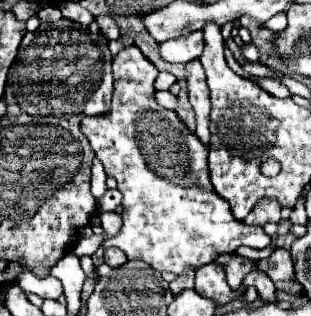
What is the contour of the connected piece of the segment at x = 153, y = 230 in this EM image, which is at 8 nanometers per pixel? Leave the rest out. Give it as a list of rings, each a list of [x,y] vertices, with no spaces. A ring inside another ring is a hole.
[[[128,46],[114,56],[112,72],[114,96],[110,112],[102,116],[84,116],[80,124],[80,130],[88,138],[96,158],[104,164],[106,176],[116,178],[118,190],[124,196],[124,224],[116,236],[102,242],[102,248],[120,248],[128,260],[142,260],[158,272],[168,270],[174,274],[184,272],[186,266],[200,268],[212,262],[218,254],[234,252],[238,246],[266,248],[270,244],[270,236],[266,236],[260,226],[246,226],[238,222],[230,212],[230,204],[216,194],[208,172],[208,146],[186,128],[174,110],[166,110],[156,102],[154,80],[158,76],[158,68],[140,52],[138,46]]]

